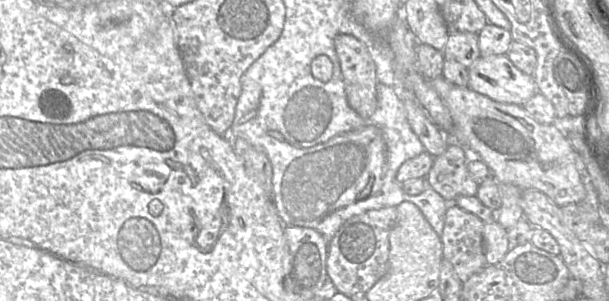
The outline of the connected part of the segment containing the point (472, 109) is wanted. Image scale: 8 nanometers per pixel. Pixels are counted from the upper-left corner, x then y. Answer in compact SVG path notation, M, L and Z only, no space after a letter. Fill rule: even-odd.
M439 76L428 84L448 107L452 120L451 138L471 154L480 157L498 184L502 204L497 222L506 230L524 219L521 193L537 190L558 207L578 204L586 197L579 156L567 138L553 124L540 124L530 117L523 106L491 100L469 87L449 83Z

